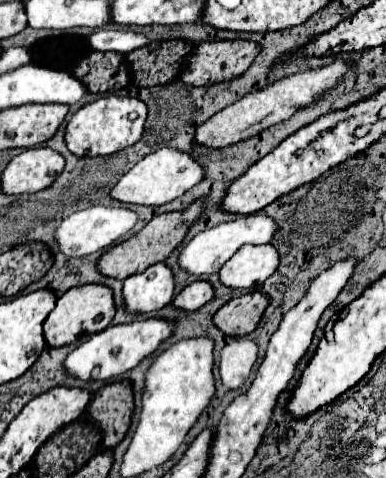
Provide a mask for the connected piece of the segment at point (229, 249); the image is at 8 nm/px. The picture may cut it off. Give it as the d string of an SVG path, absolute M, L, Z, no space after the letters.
M250 214L250 216L238 216L236 220L218 224L210 230L204 230L196 234L180 252L178 262L182 268L186 268L192 274L212 274L218 272L230 258L236 254L244 244L270 244L272 238L278 232L278 222L266 214Z

